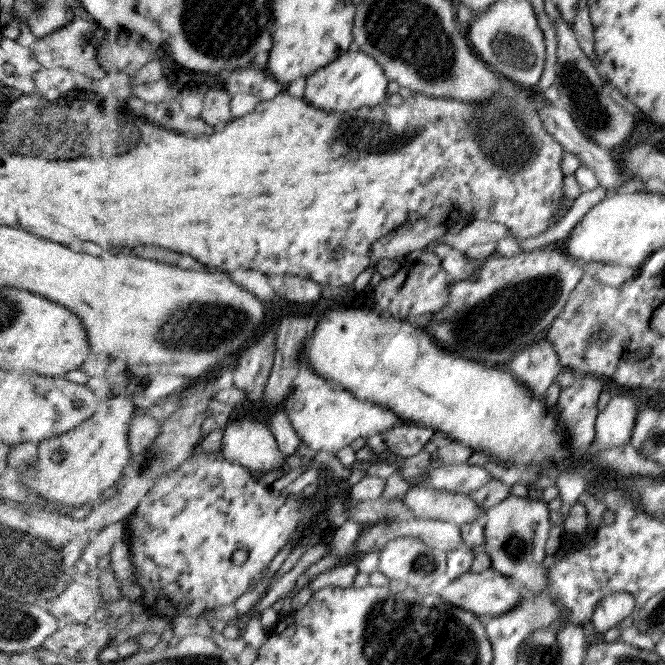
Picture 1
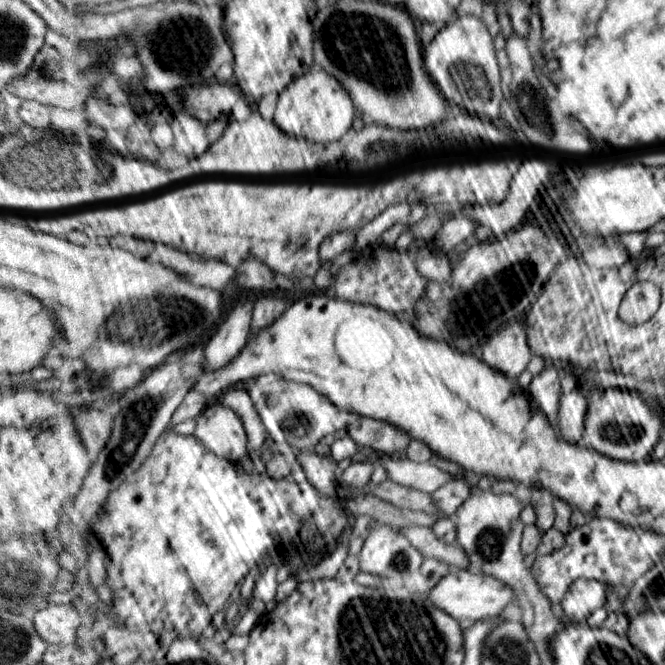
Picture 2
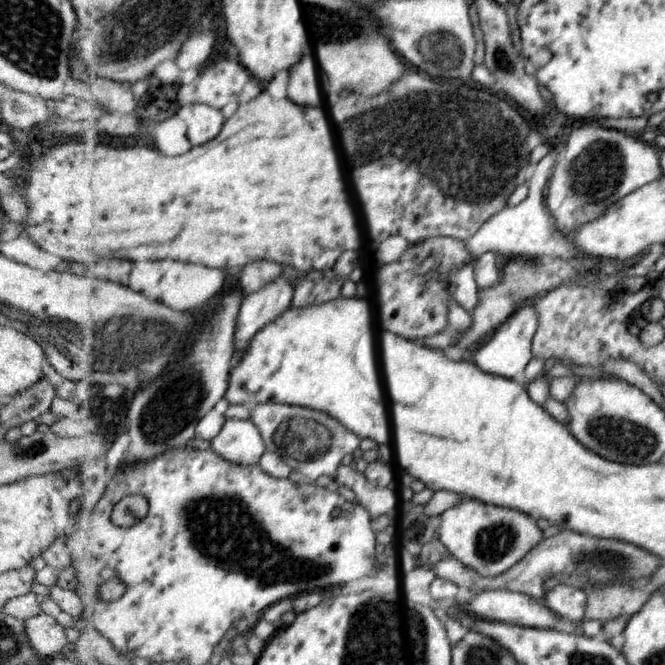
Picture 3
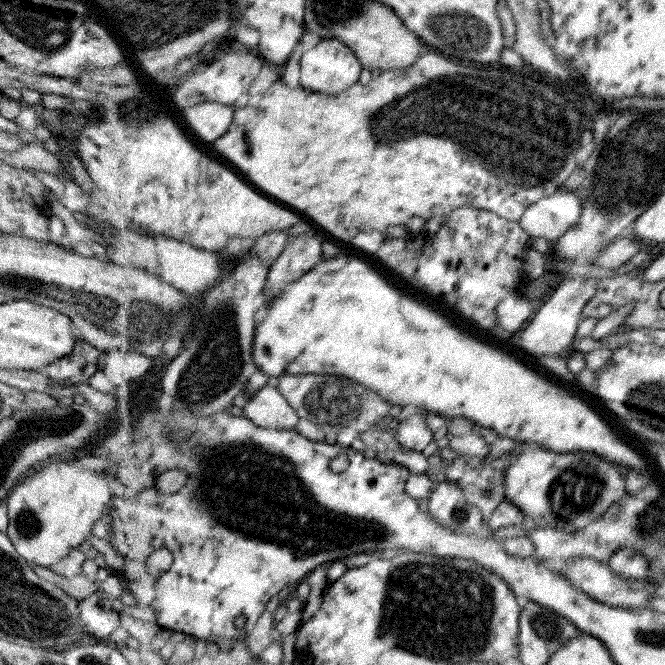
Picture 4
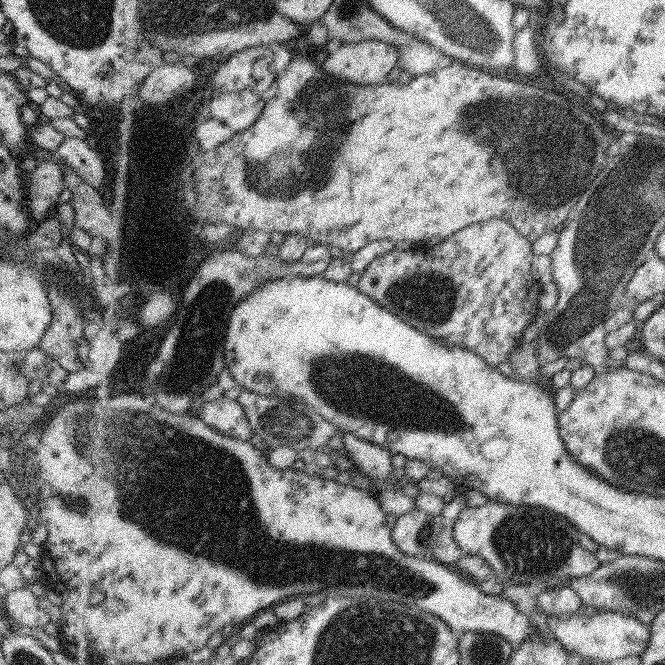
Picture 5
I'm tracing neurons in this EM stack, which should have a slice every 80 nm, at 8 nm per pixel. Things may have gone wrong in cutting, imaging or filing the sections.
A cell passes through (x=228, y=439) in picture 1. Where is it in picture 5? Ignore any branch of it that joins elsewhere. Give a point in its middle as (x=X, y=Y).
(x=227, y=416)

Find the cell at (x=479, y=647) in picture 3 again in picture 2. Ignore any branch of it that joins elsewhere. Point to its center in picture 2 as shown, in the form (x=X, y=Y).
(x=507, y=655)

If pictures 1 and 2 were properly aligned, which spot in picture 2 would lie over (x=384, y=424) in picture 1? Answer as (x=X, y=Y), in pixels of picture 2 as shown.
(x=361, y=416)

